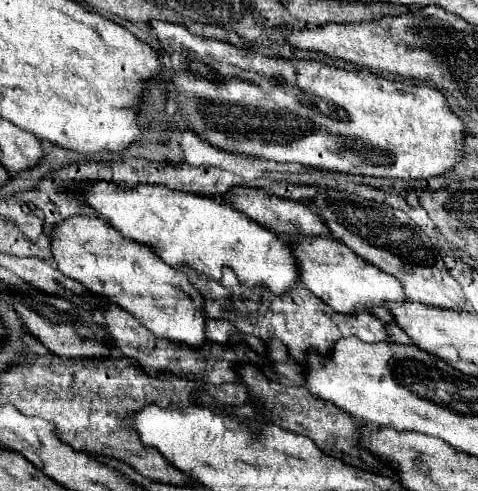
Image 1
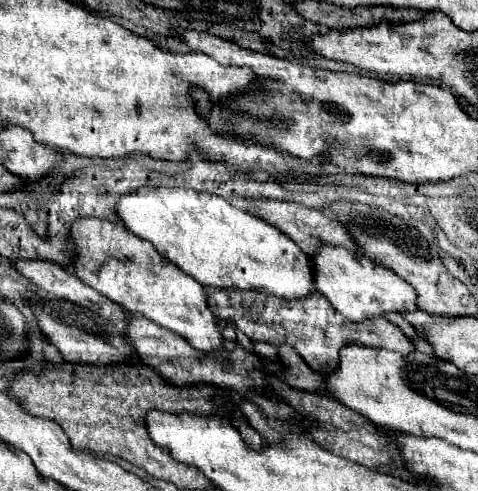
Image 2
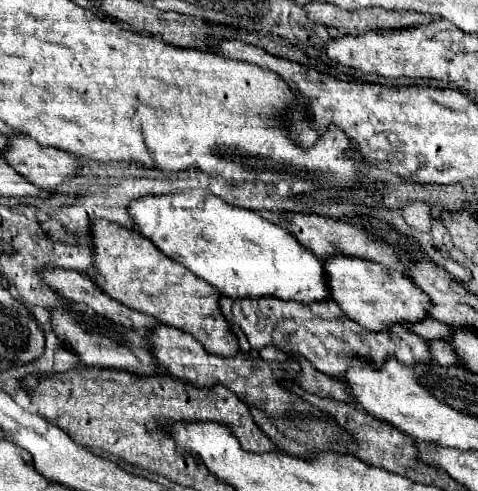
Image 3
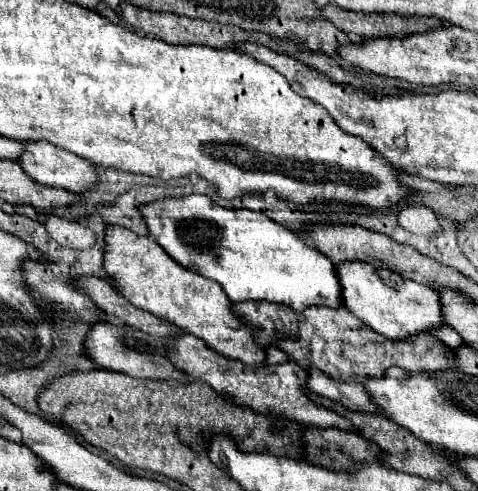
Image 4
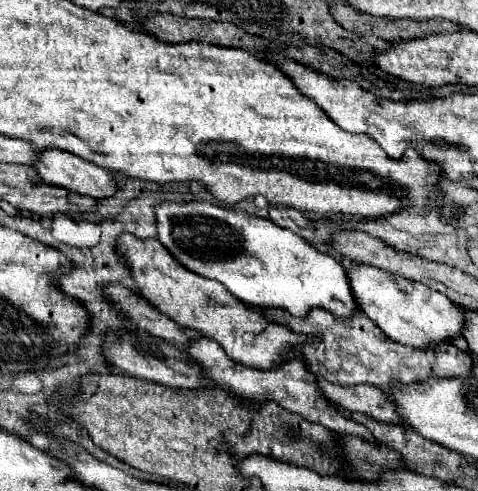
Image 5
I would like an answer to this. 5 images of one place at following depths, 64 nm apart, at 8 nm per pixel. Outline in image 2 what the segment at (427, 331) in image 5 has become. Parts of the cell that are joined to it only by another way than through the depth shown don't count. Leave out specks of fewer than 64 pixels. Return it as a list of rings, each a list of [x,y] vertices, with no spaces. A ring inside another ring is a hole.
[[[320,246],[310,254],[314,288],[350,322],[362,322],[370,316],[382,316],[384,312],[416,310],[416,292],[394,272],[370,262],[358,252],[348,252],[340,246]]]

